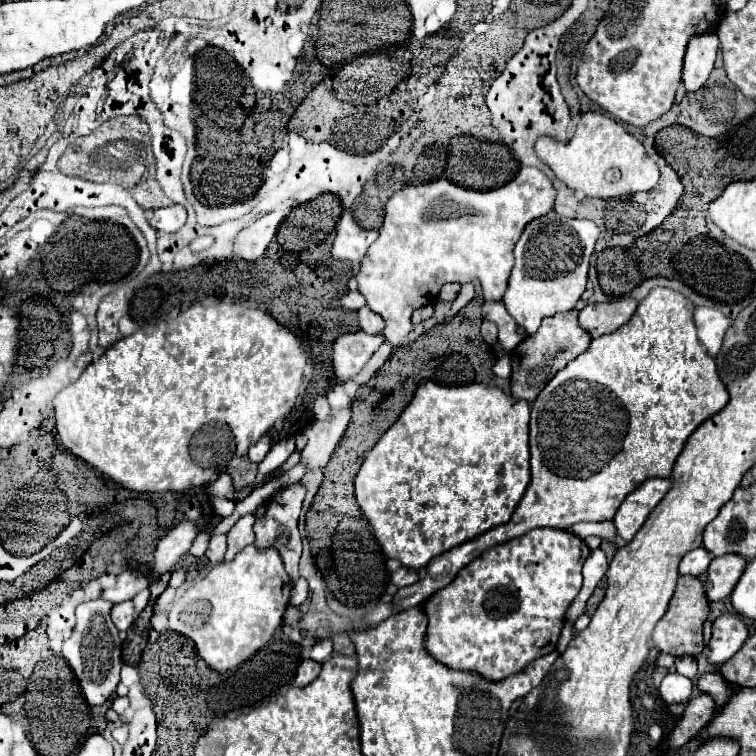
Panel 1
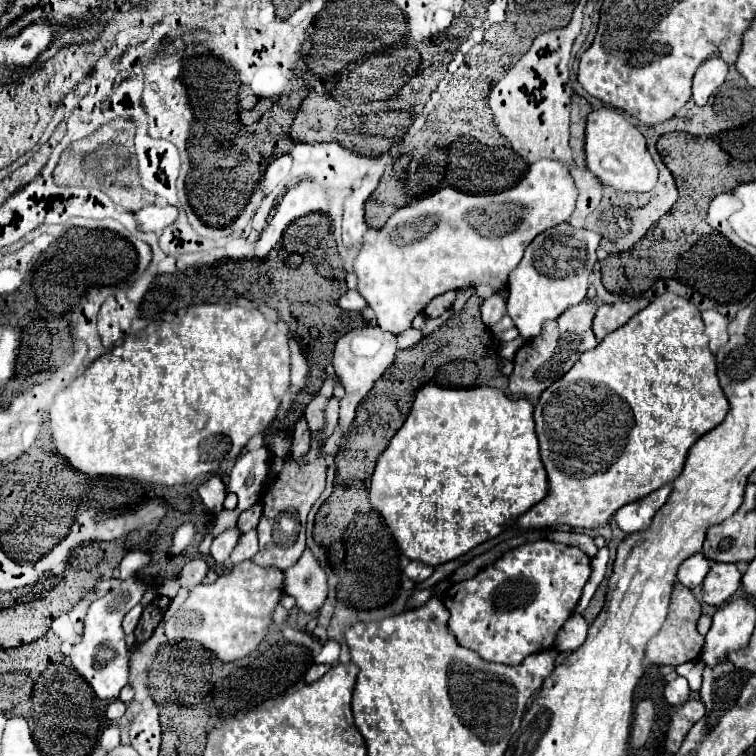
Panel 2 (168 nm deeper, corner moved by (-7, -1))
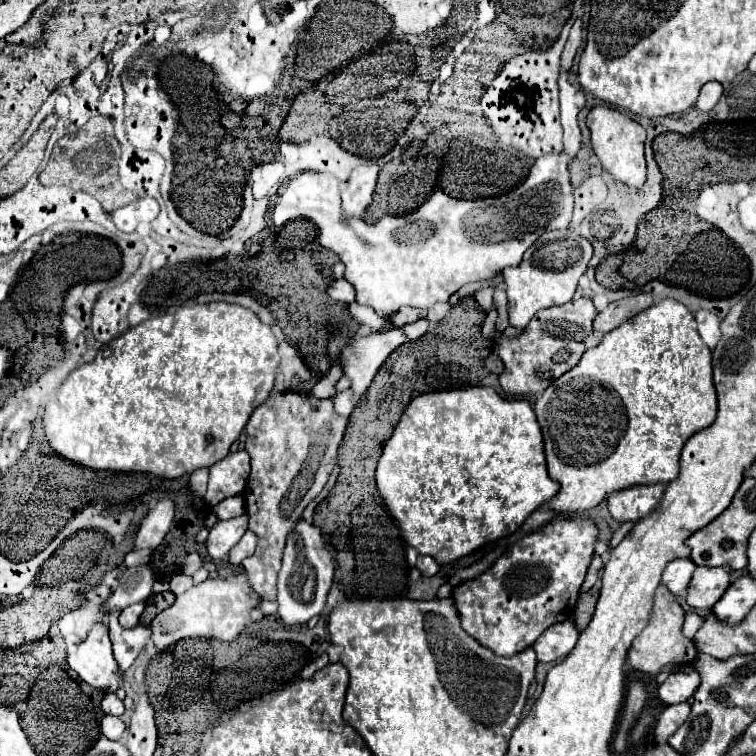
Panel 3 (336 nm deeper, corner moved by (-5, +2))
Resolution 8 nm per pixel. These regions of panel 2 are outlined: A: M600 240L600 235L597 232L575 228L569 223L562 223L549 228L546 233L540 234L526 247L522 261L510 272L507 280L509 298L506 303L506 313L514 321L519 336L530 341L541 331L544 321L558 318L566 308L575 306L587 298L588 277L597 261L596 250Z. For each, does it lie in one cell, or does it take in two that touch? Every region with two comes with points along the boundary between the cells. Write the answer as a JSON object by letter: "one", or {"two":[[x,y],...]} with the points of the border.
{"A":"one"}

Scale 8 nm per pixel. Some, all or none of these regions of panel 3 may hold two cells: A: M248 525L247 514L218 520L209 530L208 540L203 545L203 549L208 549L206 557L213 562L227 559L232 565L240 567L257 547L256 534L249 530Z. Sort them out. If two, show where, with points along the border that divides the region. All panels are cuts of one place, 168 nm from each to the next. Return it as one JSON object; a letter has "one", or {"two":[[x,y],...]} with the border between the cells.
{"A":{"two":[[248,529],[227,553],[227,558]]}}

